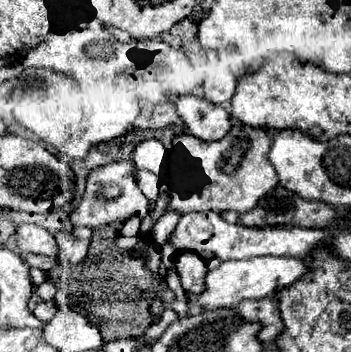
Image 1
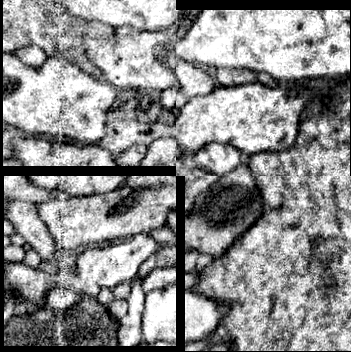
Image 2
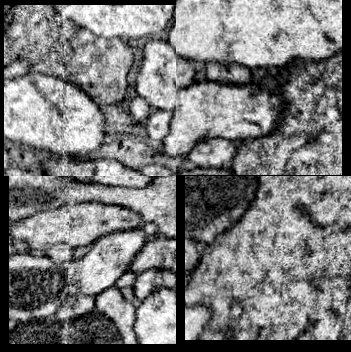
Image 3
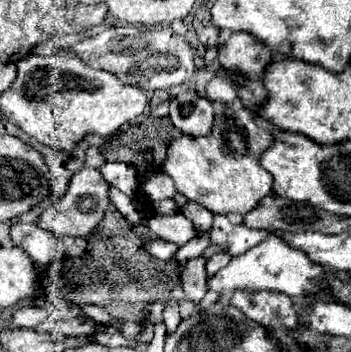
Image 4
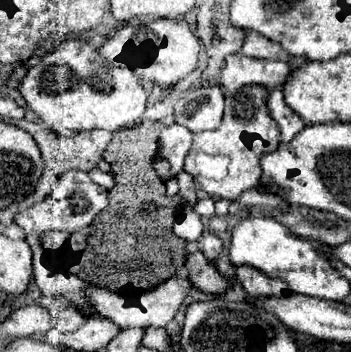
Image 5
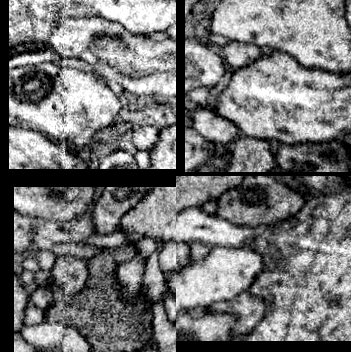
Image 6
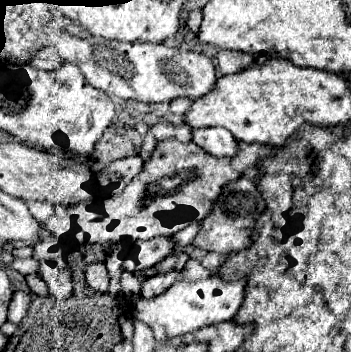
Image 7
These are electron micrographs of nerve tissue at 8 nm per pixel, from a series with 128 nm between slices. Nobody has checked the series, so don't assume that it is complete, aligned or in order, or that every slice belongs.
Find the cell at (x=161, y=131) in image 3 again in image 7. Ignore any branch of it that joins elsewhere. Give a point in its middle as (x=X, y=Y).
(x=180, y=106)

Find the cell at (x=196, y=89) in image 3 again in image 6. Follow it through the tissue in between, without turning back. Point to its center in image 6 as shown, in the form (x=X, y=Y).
(x=277, y=100)

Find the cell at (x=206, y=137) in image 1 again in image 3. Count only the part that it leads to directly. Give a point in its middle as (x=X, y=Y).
(x=211, y=153)

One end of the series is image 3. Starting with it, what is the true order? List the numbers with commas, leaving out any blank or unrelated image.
3, 2, 7, 6, 1, 4, 5

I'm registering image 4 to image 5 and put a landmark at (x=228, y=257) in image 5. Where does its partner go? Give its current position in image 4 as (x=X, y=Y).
(x=236, y=265)

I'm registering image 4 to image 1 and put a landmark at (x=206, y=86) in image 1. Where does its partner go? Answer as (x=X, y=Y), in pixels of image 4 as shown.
(x=194, y=87)

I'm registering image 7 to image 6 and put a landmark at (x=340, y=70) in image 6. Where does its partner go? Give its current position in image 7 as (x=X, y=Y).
(x=335, y=71)

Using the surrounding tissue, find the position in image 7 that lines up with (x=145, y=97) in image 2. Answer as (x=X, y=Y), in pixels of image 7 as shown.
(x=143, y=108)

